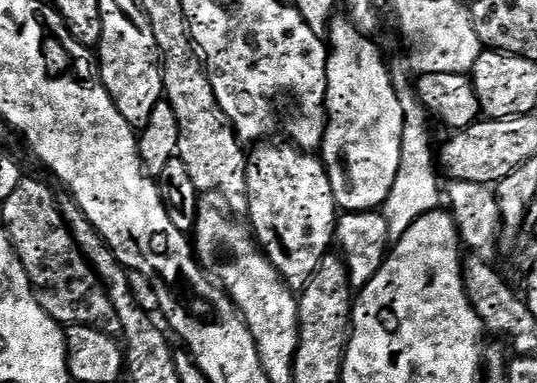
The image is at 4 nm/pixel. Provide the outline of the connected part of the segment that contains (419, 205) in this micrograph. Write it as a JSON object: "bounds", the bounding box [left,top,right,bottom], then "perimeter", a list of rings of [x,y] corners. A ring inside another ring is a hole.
{"bounds":[383,53,443,241],"perimeter":[[[401,53],[393,59],[391,57],[388,65],[389,76],[395,87],[396,97],[403,105],[403,117],[405,118],[399,173],[395,177],[395,185],[391,185],[391,193],[383,205],[385,220],[389,222],[389,238],[396,241],[403,237],[403,233],[407,233],[407,229],[411,229],[411,225],[415,225],[415,221],[419,221],[419,217],[438,210],[442,206],[443,187],[437,184],[439,167],[435,162],[435,145],[433,149],[433,139],[429,136],[428,127],[431,116],[417,95],[413,60],[409,58],[408,54]]]}

